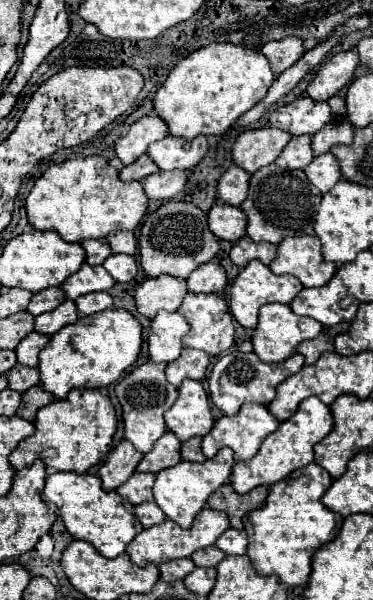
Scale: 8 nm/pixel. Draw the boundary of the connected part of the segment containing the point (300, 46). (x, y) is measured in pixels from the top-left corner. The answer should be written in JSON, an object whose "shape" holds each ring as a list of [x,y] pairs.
{"shape":[[[288,36],[288,38],[282,38],[282,40],[266,42],[260,50],[262,50],[262,54],[268,56],[274,74],[282,74],[298,58],[302,58],[302,54],[306,52],[306,46],[304,46],[304,40],[300,40],[296,36]]]}

